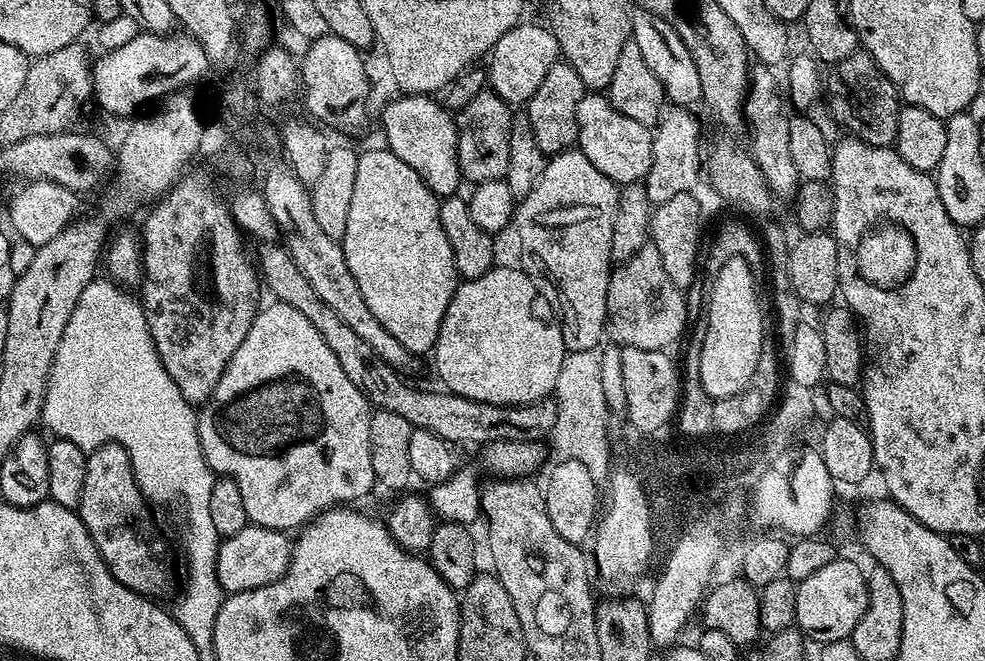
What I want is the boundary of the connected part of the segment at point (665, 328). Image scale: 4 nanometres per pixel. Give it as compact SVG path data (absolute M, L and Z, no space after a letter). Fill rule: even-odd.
M646 243L638 254L619 261L612 269L610 286L606 290L607 327L623 347L659 352L671 349L671 344L686 332L684 323L688 320L688 304L684 296L681 288L666 278L658 246Z

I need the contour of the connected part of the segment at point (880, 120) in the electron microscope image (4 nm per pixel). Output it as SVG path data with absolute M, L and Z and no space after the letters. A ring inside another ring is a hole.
M857 50L842 62L831 65L829 74L826 76L826 96L828 92L828 108L832 111L832 116L844 128L849 128L851 135L857 140L866 142L870 146L887 148L895 145L896 131L898 130L898 118L902 107L902 97L891 78L881 70L878 62L868 52Z

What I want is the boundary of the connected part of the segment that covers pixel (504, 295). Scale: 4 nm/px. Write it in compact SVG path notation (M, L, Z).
M494 266L478 278L457 283L438 330L434 349L436 372L444 383L441 385L462 398L505 406L538 403L556 391L558 372L566 355L562 330L555 319L543 320L536 313L538 293L524 269L500 267Z

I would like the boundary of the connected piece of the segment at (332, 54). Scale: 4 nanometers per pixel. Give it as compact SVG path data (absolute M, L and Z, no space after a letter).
M331 34L318 37L317 40L311 41L311 43L309 43L306 48L308 49L306 49L304 52L304 60L302 56L302 59L299 61L298 64L298 80L299 83L302 85L302 92L304 88L304 104L306 107L308 107L309 114L313 116L313 118L311 117L311 119L313 121L321 120L321 122L316 122L319 122L321 125L329 124L330 127L337 128L337 130L340 132L358 131L359 128L362 127L364 124L364 115L366 115L368 112L368 72L366 69L364 69L363 58L360 57L363 56L361 49L350 46L350 42L342 42L342 38L338 38L337 36Z

